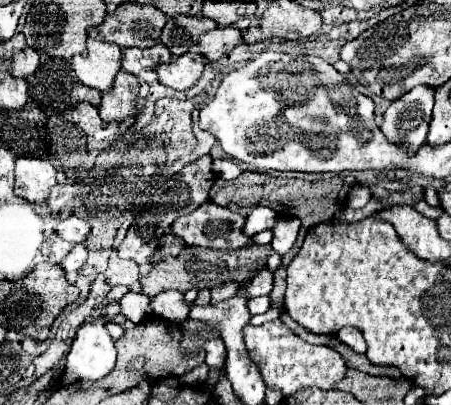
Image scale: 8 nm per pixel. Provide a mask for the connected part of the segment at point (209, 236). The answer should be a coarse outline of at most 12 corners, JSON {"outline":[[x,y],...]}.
{"outline":[[207,201],[175,219],[185,245],[231,251],[251,237],[243,215]]}

